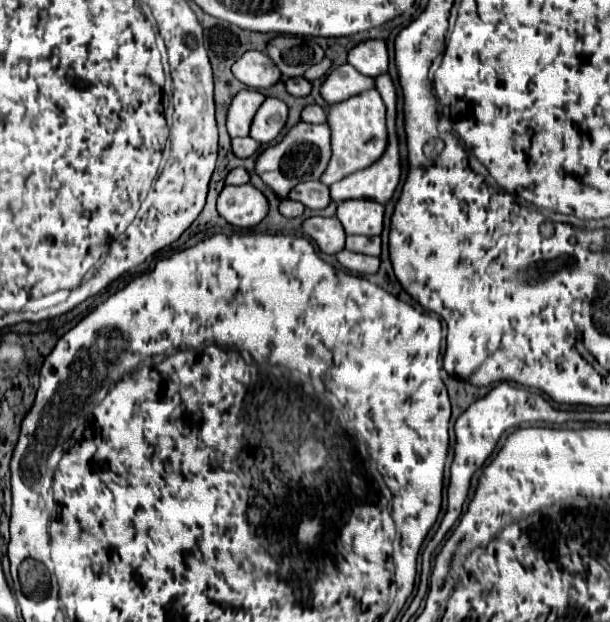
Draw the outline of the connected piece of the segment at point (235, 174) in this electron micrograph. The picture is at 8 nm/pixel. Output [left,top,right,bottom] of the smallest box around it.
[225,168,249,184]

